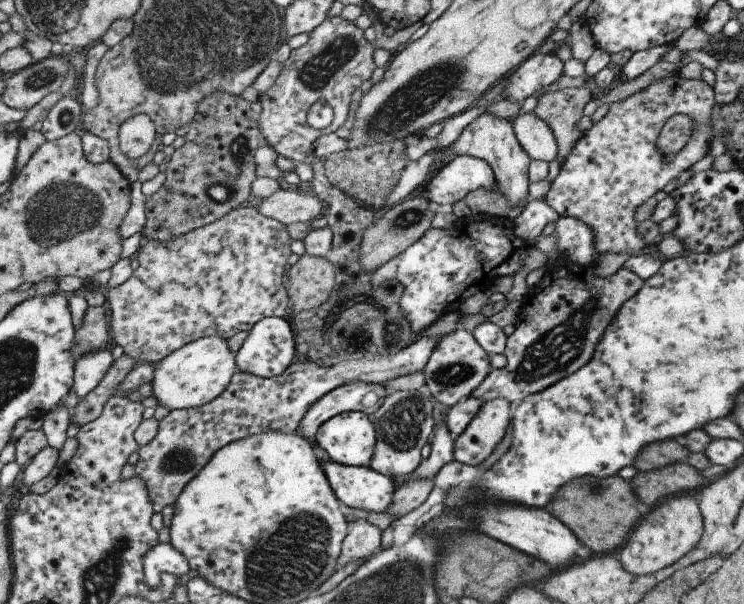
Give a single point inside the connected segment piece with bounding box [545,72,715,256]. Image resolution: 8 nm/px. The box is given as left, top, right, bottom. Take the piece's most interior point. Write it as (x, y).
(615, 166)

